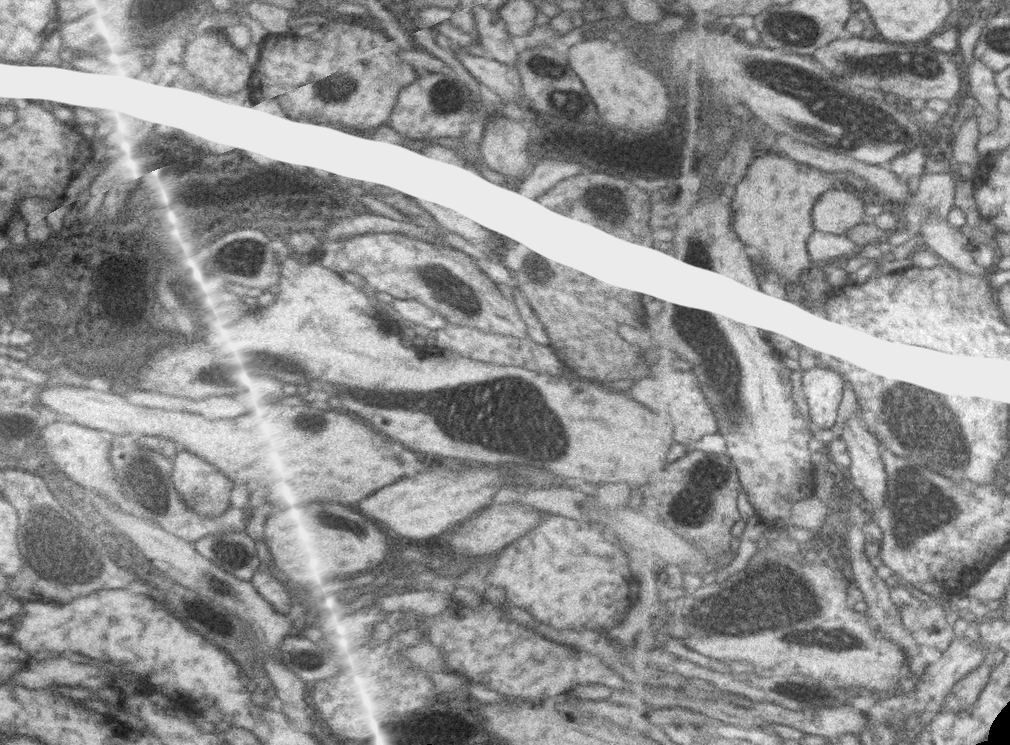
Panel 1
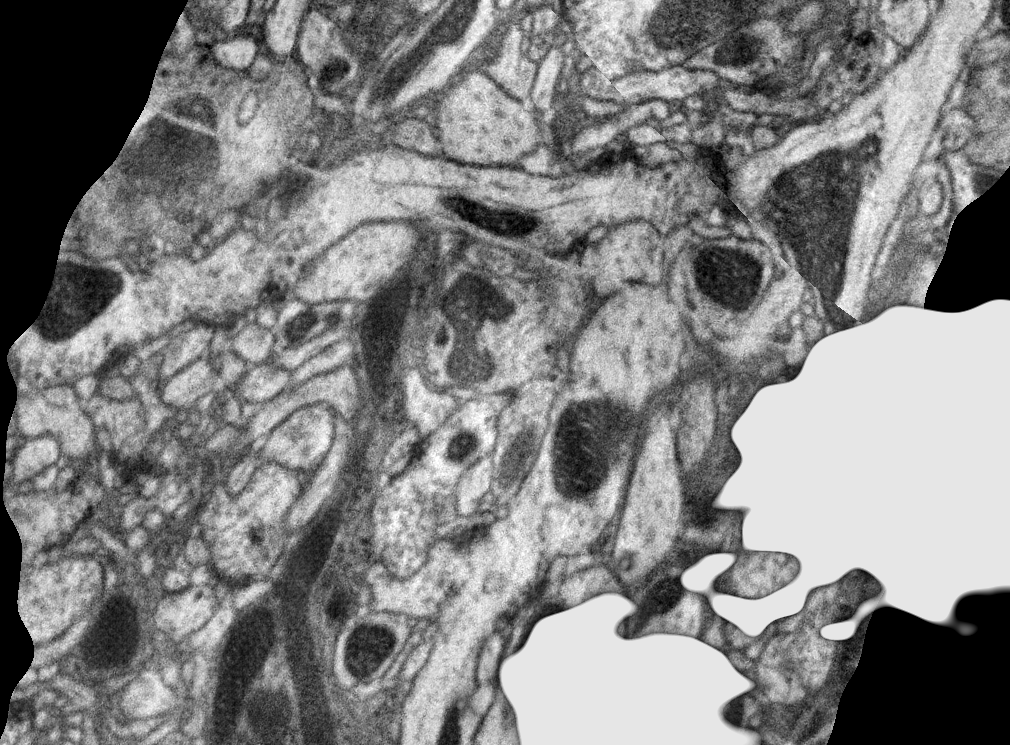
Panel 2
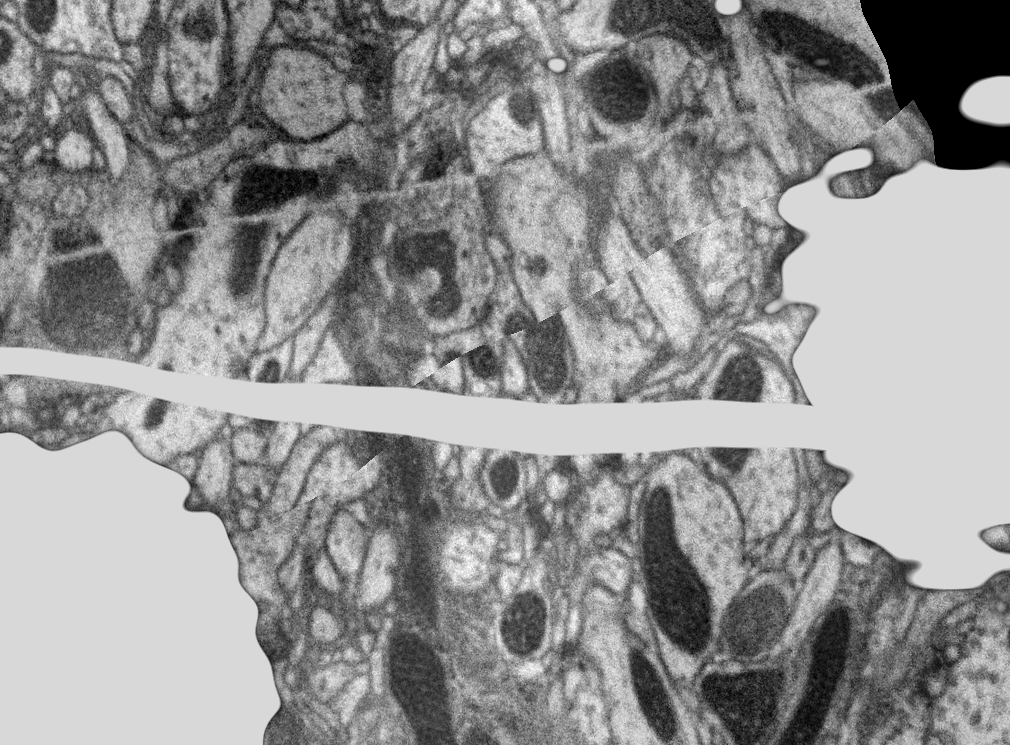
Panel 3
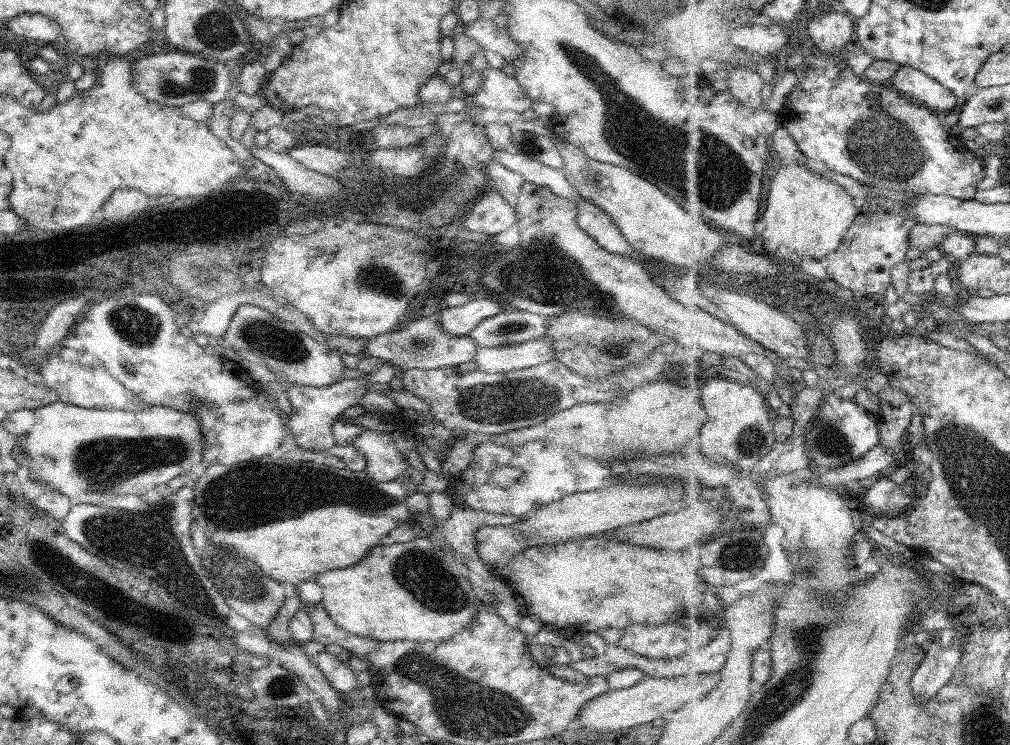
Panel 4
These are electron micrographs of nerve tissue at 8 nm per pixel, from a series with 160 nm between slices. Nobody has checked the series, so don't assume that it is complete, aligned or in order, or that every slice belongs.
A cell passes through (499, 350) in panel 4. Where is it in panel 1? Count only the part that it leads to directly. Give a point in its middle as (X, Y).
(412, 312)

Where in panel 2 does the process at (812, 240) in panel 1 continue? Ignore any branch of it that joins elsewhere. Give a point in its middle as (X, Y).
(541, 98)

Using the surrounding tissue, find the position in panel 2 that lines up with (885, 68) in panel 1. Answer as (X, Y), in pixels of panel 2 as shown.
(396, 0)

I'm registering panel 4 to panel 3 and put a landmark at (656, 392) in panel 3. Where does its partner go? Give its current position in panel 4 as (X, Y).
(431, 500)

